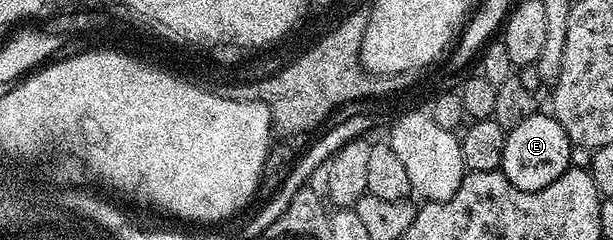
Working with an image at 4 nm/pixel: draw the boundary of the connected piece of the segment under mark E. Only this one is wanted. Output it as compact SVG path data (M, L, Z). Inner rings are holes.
M551 114L527 116L507 129L499 171L514 186L518 186L518 190L542 190L570 167L572 148L566 130L562 130Z

